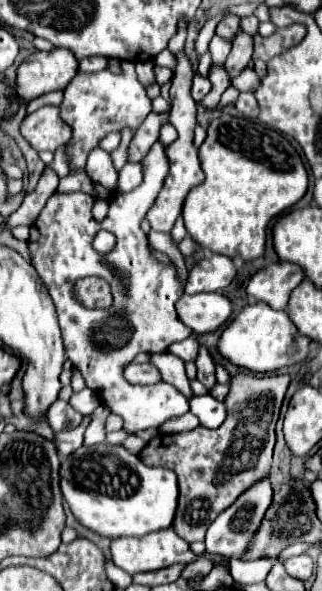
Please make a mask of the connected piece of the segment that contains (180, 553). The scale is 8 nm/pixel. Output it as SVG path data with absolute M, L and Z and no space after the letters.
M163 529L163 531L155 531L143 537L117 537L111 539L111 555L113 555L113 563L117 567L121 567L123 571L127 571L129 575L135 573L145 573L145 571L157 571L175 563L191 563L195 559L195 555L189 549L189 543L179 539L179 535L173 529Z

